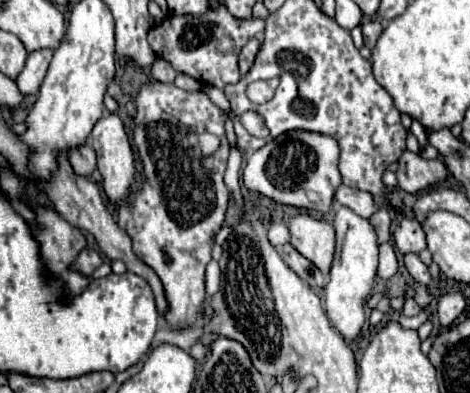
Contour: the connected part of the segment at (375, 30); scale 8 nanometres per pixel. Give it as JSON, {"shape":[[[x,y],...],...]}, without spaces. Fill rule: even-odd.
{"shape":[[[369,20],[369,22],[365,22],[361,28],[363,28],[365,46],[367,46],[367,48],[373,48],[375,42],[377,42],[377,38],[379,38],[379,34],[383,32],[383,26],[381,26],[377,20]]]}

